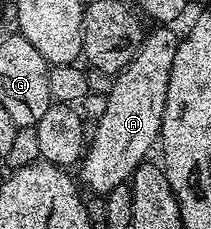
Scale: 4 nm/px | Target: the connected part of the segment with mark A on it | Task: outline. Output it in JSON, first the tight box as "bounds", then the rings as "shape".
{"bounds":[78,26,178,194],"shape":[[[156,26],[152,33],[140,41],[134,58],[121,72],[115,73],[112,89],[107,96],[106,111],[94,121],[86,151],[78,164],[78,180],[92,194],[107,194],[115,187],[131,181],[137,166],[149,159],[148,150],[156,148],[160,127],[164,121],[166,94],[170,86],[170,70],[174,66],[174,54],[178,43],[168,26]]]}

